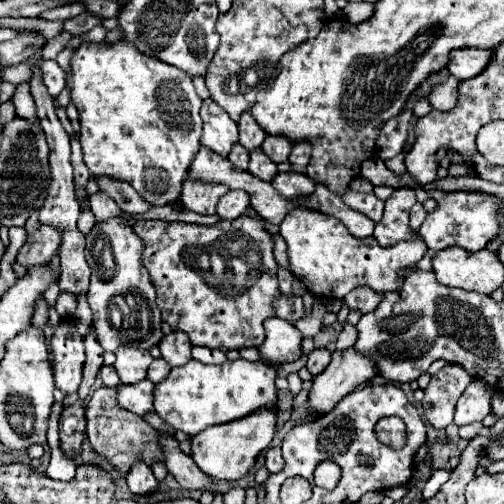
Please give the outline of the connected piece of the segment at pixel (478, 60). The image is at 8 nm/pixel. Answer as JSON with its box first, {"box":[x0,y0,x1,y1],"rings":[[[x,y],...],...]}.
{"box":[448,48,492,82],"rings":[[[462,48],[462,50],[454,50],[450,54],[448,70],[452,76],[456,76],[462,82],[462,80],[468,80],[468,78],[484,72],[484,68],[490,64],[490,60],[492,60],[492,50]]]}

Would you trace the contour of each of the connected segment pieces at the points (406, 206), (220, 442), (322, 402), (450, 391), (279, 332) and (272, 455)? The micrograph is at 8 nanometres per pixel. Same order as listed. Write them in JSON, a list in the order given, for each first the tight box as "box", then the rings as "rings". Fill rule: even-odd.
[{"box":[374,188,418,246],"rings":[[[398,188],[386,200],[384,216],[376,224],[376,230],[374,230],[374,238],[382,246],[392,246],[400,240],[410,240],[418,234],[408,226],[408,212],[414,204],[416,204],[416,196],[410,188]]]},{"box":[190,410,278,482],"rings":[[[260,410],[256,414],[246,416],[244,420],[220,424],[216,428],[206,428],[204,432],[198,432],[192,438],[190,456],[196,462],[196,466],[204,474],[208,474],[210,478],[228,480],[228,482],[240,480],[250,472],[250,468],[254,466],[260,452],[270,446],[270,442],[274,438],[274,432],[276,432],[276,418],[278,418],[276,412]]]},{"box":[310,346,378,412],"rings":[[[354,346],[334,350],[328,368],[312,380],[314,386],[310,390],[310,404],[316,412],[330,412],[340,398],[356,390],[360,384],[368,384],[374,376],[378,376],[376,364],[372,364],[368,356],[356,352]]]},{"box":[424,364,472,428],"rings":[[[448,364],[436,372],[424,390],[424,416],[434,428],[446,428],[452,424],[454,408],[462,392],[472,382],[472,376],[458,364]]]},{"box":[258,318,302,362],"rings":[[[268,318],[264,322],[266,340],[258,348],[264,362],[296,362],[302,356],[302,334],[292,322]]]},{"box":[266,448,284,474],"rings":[[[270,448],[266,452],[266,468],[270,474],[276,474],[284,468],[284,458],[282,458],[282,450],[280,448]]]}]

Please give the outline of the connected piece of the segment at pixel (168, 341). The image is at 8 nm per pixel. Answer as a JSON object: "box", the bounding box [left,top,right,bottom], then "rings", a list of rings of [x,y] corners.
{"box":[160,332,192,366],"rings":[[[172,332],[162,338],[160,342],[162,358],[172,366],[184,366],[188,360],[192,360],[192,346],[188,342],[188,336],[184,332]]]}

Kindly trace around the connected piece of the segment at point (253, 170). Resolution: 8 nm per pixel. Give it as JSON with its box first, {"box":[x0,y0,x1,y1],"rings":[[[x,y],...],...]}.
{"box":[248,148,276,182],"rings":[[[258,148],[254,152],[250,152],[250,168],[248,172],[264,182],[270,182],[272,176],[276,176],[276,164]]]}

